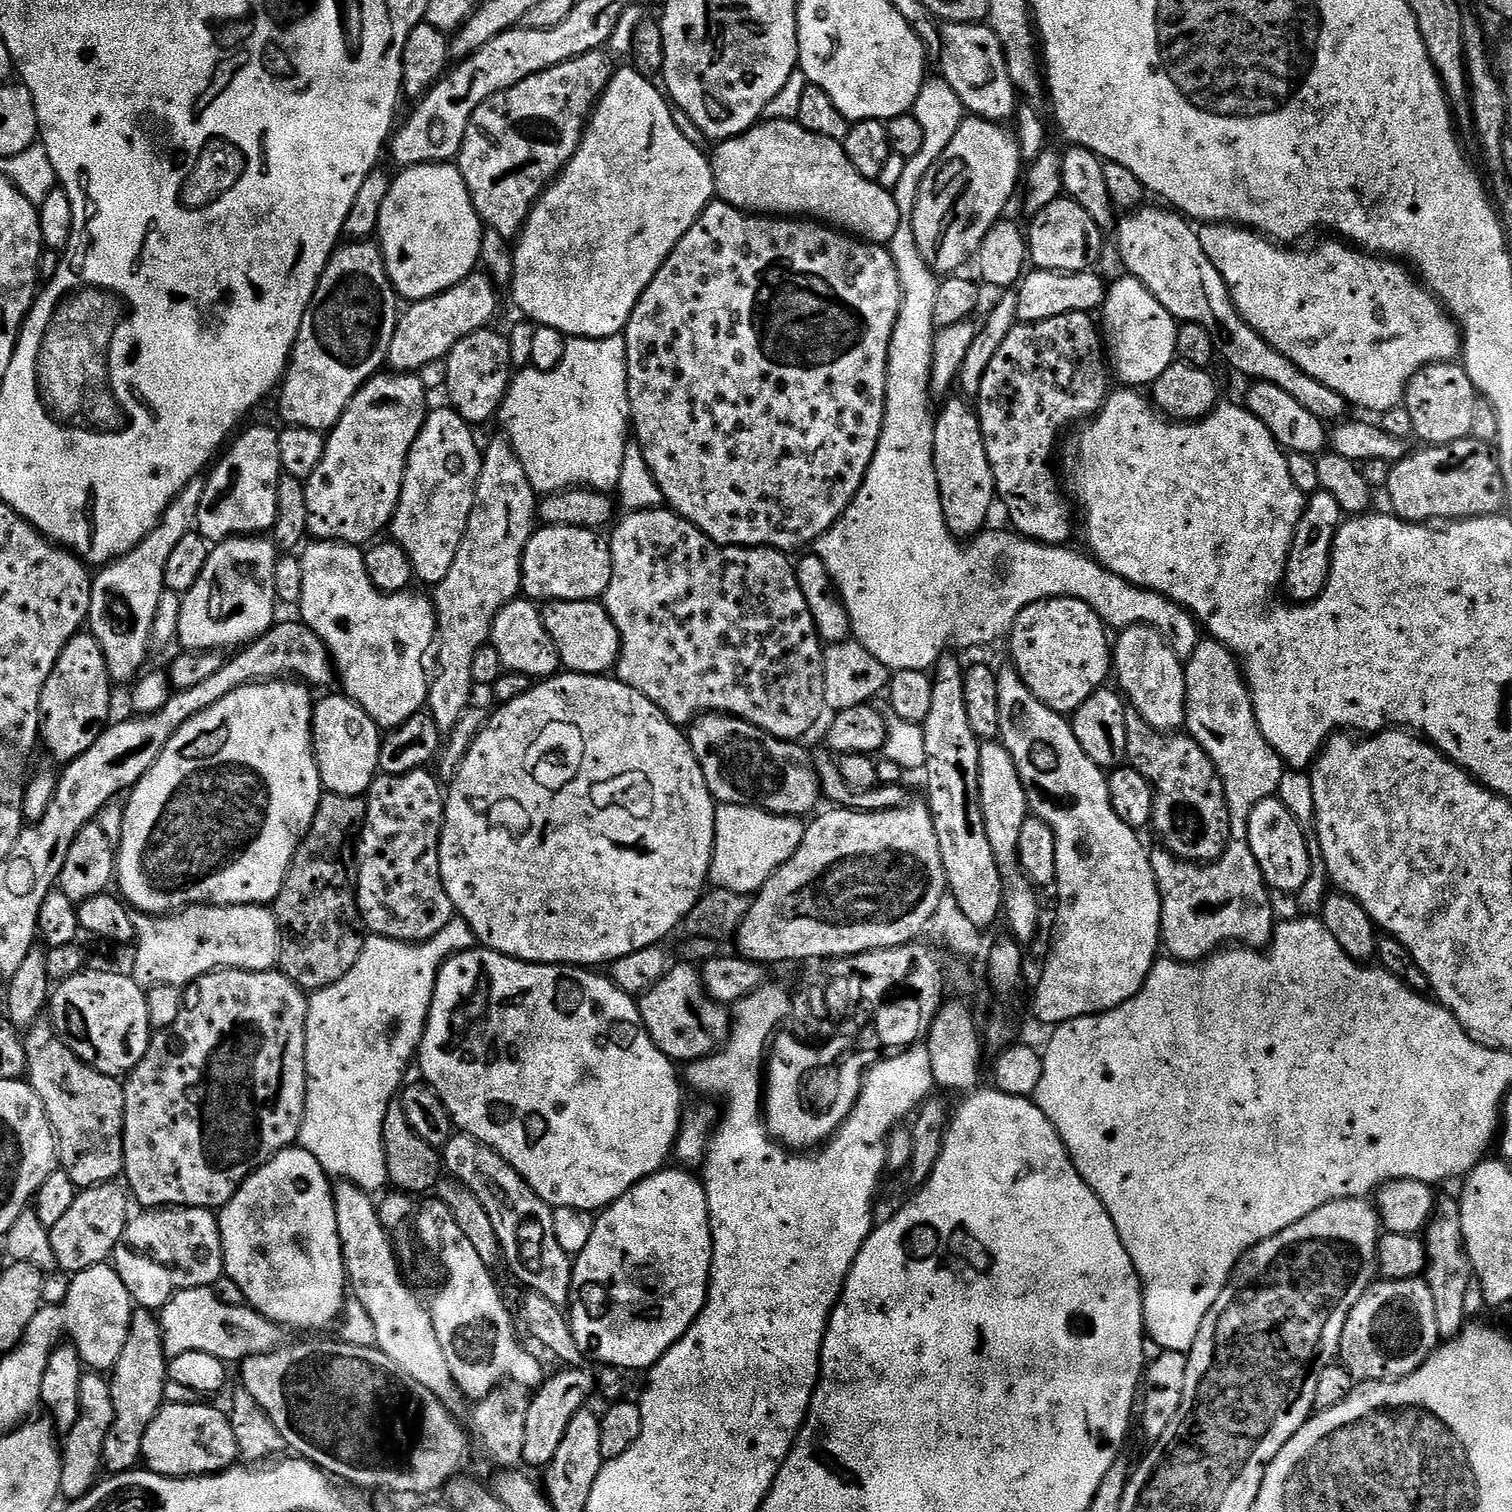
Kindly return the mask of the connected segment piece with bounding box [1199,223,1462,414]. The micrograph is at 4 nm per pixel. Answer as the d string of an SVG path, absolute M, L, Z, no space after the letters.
M1205 223L1199 233L1202 250L1206 250L1206 258L1214 262L1218 274L1222 274L1240 317L1262 334L1274 350L1290 358L1310 378L1342 394L1349 405L1361 404L1373 414L1390 410L1403 401L1408 383L1418 369L1427 364L1452 362L1461 355L1460 325L1423 283L1395 259L1369 254L1336 238L1299 252L1299 247L1281 246L1251 228L1234 224Z

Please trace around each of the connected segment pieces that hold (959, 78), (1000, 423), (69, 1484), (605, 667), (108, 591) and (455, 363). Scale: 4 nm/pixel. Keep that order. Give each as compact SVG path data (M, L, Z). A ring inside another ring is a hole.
M987 23L950 24L940 28L939 75L962 102L965 113L981 120L1008 122L1018 107L1018 93L1010 82L1006 58L998 34Z
M1071 312L1033 324L1016 323L1010 334L1006 334L1002 347L994 353L994 358L990 358L990 366L986 366L986 374L982 374L980 395L974 400L982 438L985 439L986 458L990 458L990 470L994 470L999 503L1008 507L1008 516L1017 528L1013 529L1025 540L1057 546L1071 541L1068 539L1072 536L1073 505L1070 500L1068 505L1056 481L1052 459L1056 456L1056 443L1060 435L1071 424L1091 421L1110 395L1110 365L1106 359L1101 329L1092 319L1087 312Z
M95 1370L83 1373L80 1388L80 1409L78 1420L73 1429L63 1437L62 1455L62 1482L60 1496L71 1502L85 1496L101 1479L102 1461L100 1455L106 1442L106 1434L110 1434L114 1422L114 1402L110 1398L109 1377Z
M554 600L543 605L544 625L554 638L554 646L558 646L561 665L567 671L581 672L583 676L599 676L608 674L616 667L620 656L620 635L618 626L604 609L603 603L594 600L582 602L566 602Z
M196 476L170 502L170 506L156 521L154 530L142 538L134 550L119 556L111 564L103 565L95 573L90 594L90 610L86 628L102 646L108 674L117 685L127 685L141 675L144 662L150 653L154 614L165 592L166 561L186 534L197 531L198 506L202 506L205 477Z
M491 327L466 334L446 358L443 387L448 388L447 403L470 426L484 424L500 411L500 403L508 392L510 369L513 367L508 337ZM509 370L509 372L508 372Z

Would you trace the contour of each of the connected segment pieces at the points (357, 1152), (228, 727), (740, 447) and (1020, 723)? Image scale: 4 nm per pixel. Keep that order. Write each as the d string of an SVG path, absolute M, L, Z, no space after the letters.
M453 918L449 924L434 938L423 940L420 944L407 944L398 942L390 938L369 935L364 941L364 948L358 954L358 962L336 984L331 984L325 988L318 989L317 992L308 996L308 1013L306 1014L306 1074L308 1075L308 1085L306 1086L306 1106L304 1107L304 1121L300 1127L299 1147L306 1149L322 1166L322 1170L328 1173L329 1177L337 1181L348 1180L354 1186L358 1186L363 1192L379 1193L380 1187L388 1184L388 1171L386 1170L386 1154L384 1153L384 1143L382 1142L382 1122L386 1118L386 1110L397 1099L402 1085L405 1083L404 1071L408 1068L408 1063L417 1059L420 1051L420 1043L424 1037L424 1025L428 1023L428 1011L434 998L434 986L440 973L440 968L451 956L456 956L460 952L468 952L471 948L477 947L478 941L474 930L467 922L459 918Z
M292 678L266 680L254 684L247 684L244 688L234 690L222 698L222 702L214 702L202 714L190 718L166 742L166 750L154 762L154 766L131 789L124 804L122 818L122 834L116 848L115 883L120 884L119 895L137 913L146 916L166 916L179 912L182 908L190 908L194 904L213 904L214 906L242 906L243 904L271 905L278 898L288 873L290 862L304 841L304 835L310 830L314 822L314 814L318 810L318 802L322 795L320 771L316 765L316 755L312 749L312 710L314 696L303 683Z
M709 204L694 226L690 226L676 243L658 274L654 274L622 333L628 355L630 428L654 482L658 482L662 490L664 504L721 546L779 548L788 554L791 548L815 545L819 536L830 530L850 506L874 458L886 406L888 351L901 306L902 286L898 270L885 245L867 243L808 218L769 218L742 212L732 204Z
M1015 667L1000 668L997 671L998 678L998 718L1000 719L999 743L1004 743L1008 751L1007 759L1015 766L1020 775L1022 786L1026 790L1026 802L1028 811L1035 819L1040 820L1050 830L1056 839L1056 878L1054 889L1060 895L1060 905L1056 908L1056 933L1052 936L1052 949L1048 952L1048 961L1044 964L1044 973L1036 984L1036 997L1032 1000L1032 1012L1047 1026L1065 1024L1074 1018L1083 1016L1099 1016L1101 1012L1114 1010L1120 1004L1140 992L1140 987L1146 982L1152 965L1158 959L1158 953L1162 948L1160 939L1160 891L1156 885L1156 875L1152 869L1149 849L1144 849L1144 844L1139 840L1137 829L1126 826L1118 814L1114 814L1114 806L1110 802L1110 790L1108 789L1108 776L1105 769L1098 767L1093 760L1078 746L1078 738L1074 738L1074 730L1071 723L1061 713L1056 712L1050 706L1046 706L1031 690L1022 682L1022 678L1016 673Z

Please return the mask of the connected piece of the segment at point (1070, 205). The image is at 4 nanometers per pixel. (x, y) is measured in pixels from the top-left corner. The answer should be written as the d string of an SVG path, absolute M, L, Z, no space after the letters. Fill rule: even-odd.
M1057 198L1049 202L1038 215L1031 217L1027 225L1028 254L1031 263L1042 272L1087 272L1100 260L1104 248L1105 233L1078 206L1078 202Z

